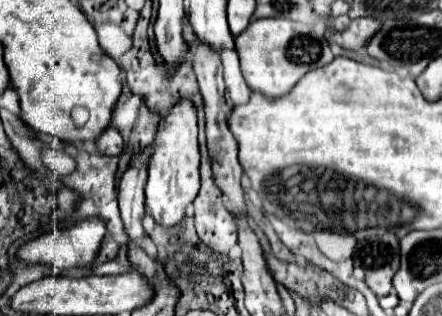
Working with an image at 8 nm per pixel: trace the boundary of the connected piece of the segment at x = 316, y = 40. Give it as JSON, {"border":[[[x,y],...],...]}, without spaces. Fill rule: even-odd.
{"border":[[[257,19],[249,23],[249,27],[235,39],[235,47],[247,85],[253,91],[261,91],[269,97],[281,97],[289,93],[305,73],[333,61],[327,39],[313,27],[295,23],[291,19]]]}

